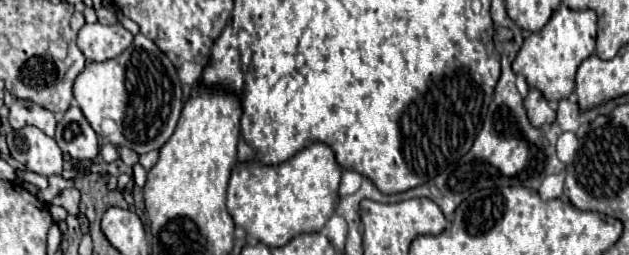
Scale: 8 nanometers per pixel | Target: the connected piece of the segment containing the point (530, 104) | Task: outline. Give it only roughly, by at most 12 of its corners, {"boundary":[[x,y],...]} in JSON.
{"boundary":[[539,89],[525,97],[531,125],[555,121],[555,111]]}

